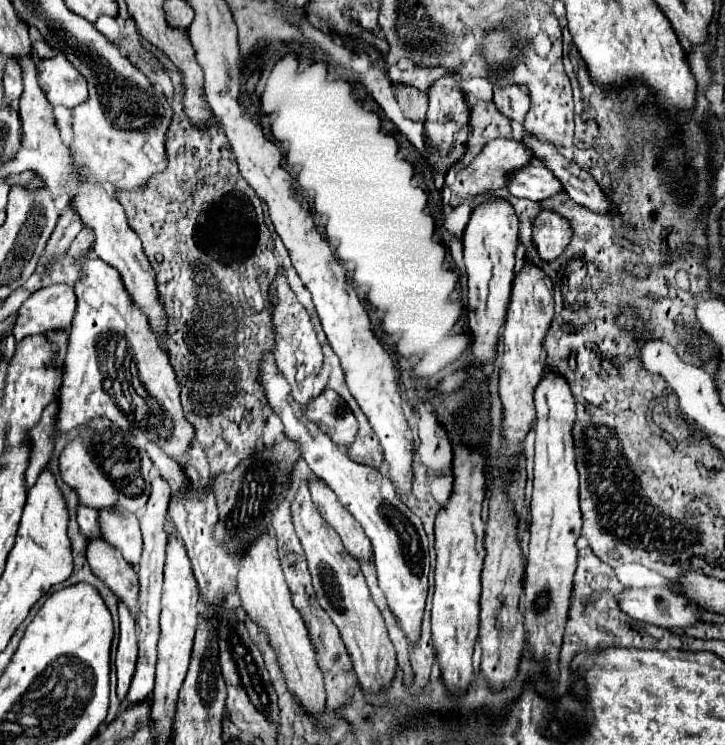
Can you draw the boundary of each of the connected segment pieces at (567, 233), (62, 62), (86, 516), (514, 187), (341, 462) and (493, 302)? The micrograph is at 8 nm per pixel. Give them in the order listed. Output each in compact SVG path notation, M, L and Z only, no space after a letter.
M543 210L535 218L533 242L539 250L539 256L545 262L555 260L567 248L571 238L573 238L573 228L565 218L561 218L561 214L553 210Z
M63 56L45 58L37 62L37 78L49 104L57 106L79 106L89 98L85 76Z
M79 506L79 510L77 510L77 522L79 522L79 528L81 528L83 536L87 536L87 540L101 538L99 512L97 510L89 510L87 506Z
M533 160L529 166L521 168L509 184L509 192L517 198L529 198L529 200L545 200L559 192L563 192L563 184L555 178L555 174L543 164Z
M271 354L263 358L261 366L261 384L265 388L265 396L269 404L273 404L273 410L281 416L285 426L285 436L299 442L301 452L309 468L327 482L327 486L337 494L341 504L357 518L357 522L363 526L367 538L373 544L375 554L375 566L377 566L377 578L379 588L383 590L389 608L403 630L407 644L415 646L421 632L423 622L423 610L425 610L425 598L427 598L427 574L429 574L429 542L427 534L423 530L421 520L407 508L407 504L401 502L401 498L395 492L395 486L389 482L387 476L383 476L377 468L353 462L345 452L341 452L327 434L323 434L317 424L309 422L303 416L303 410L293 402L291 388L283 374L277 370Z
M491 196L481 202L463 232L463 254L469 276L469 328L473 334L473 356L477 364L491 364L493 354L497 352L497 344L501 338L501 326L505 318L505 310L509 304L511 282L513 282L513 266L515 266L515 248L517 248L517 232L519 218L509 200L501 196Z

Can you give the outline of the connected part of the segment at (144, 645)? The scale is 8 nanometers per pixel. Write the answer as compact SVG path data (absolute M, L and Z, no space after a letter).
M157 476L153 480L153 490L151 498L139 518L141 532L143 532L143 558L139 562L139 602L141 602L141 616L137 620L137 638L139 638L139 662L137 670L133 676L131 690L127 694L129 702L143 700L155 684L155 662L157 662L157 638L159 638L159 612L161 612L161 584L163 584L163 564L165 564L165 544L167 544L167 534L165 534L165 522L167 522L167 508L171 502L171 488L165 482L165 478Z

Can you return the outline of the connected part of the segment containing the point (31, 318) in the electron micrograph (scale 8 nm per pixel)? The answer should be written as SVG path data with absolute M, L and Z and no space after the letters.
M53 284L31 294L15 314L13 336L21 340L45 330L69 328L77 306L77 296L67 284Z

